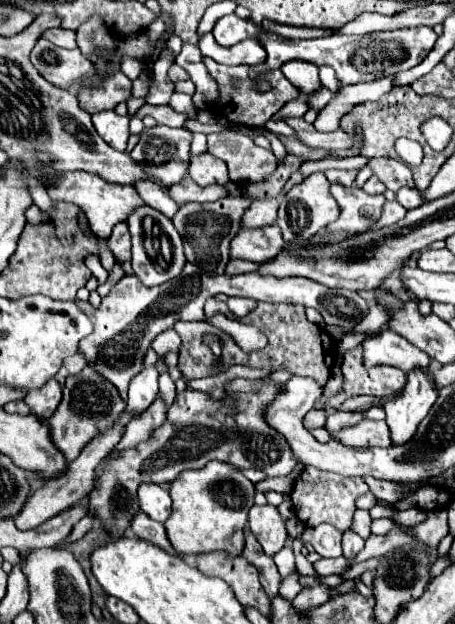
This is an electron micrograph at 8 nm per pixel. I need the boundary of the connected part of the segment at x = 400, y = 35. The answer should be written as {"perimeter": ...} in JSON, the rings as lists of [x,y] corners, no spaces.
{"perimeter":[[[417,26],[417,28],[401,28],[387,34],[371,34],[365,38],[359,36],[343,36],[343,34],[331,34],[325,38],[315,40],[287,40],[273,32],[267,32],[267,60],[261,66],[251,68],[251,78],[257,78],[265,74],[267,70],[277,70],[285,62],[291,60],[305,60],[315,66],[331,66],[337,74],[339,86],[359,84],[359,82],[371,82],[385,76],[393,76],[401,70],[409,70],[417,66],[435,46],[437,34],[429,26]]]}

